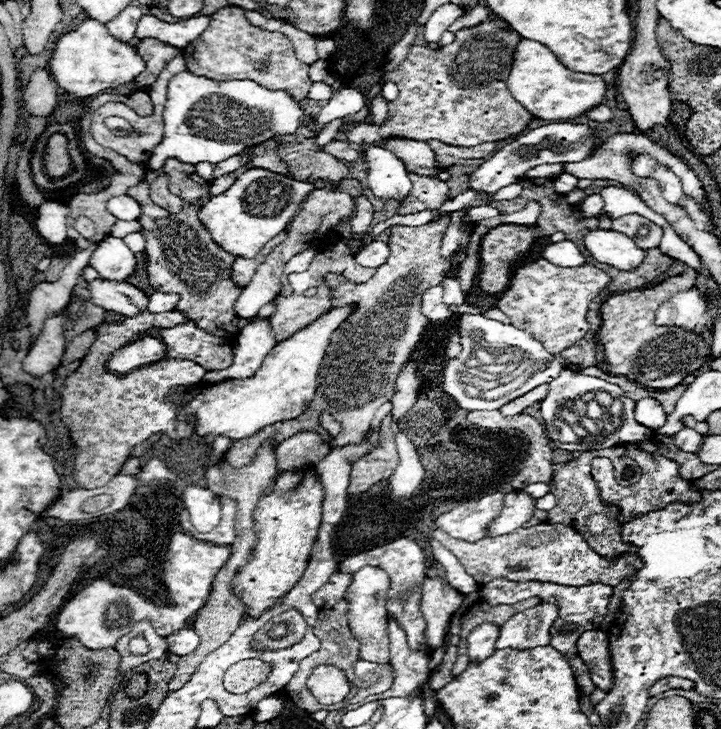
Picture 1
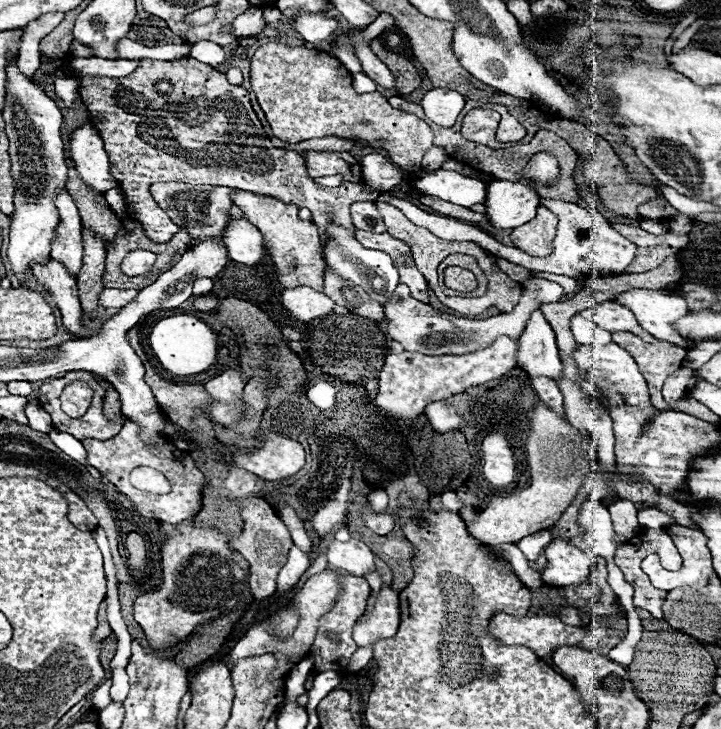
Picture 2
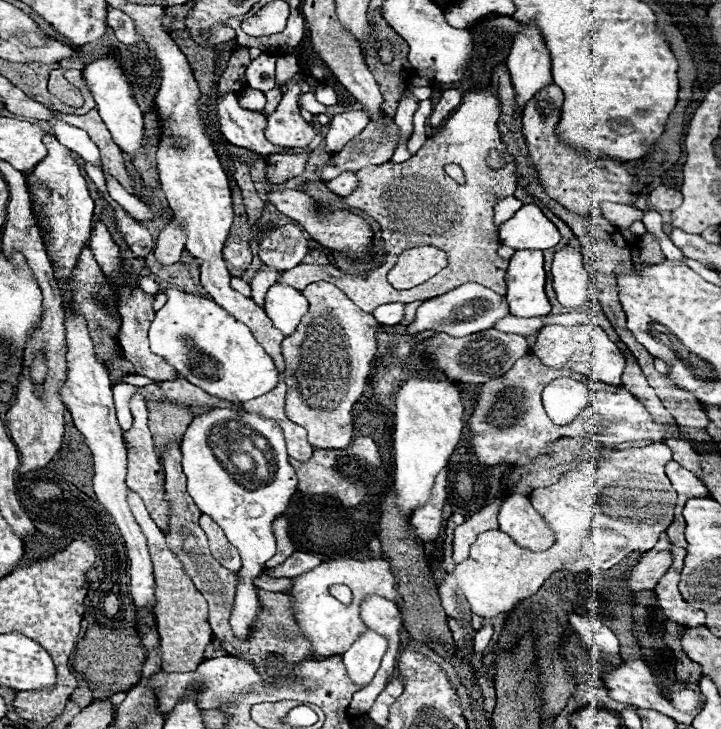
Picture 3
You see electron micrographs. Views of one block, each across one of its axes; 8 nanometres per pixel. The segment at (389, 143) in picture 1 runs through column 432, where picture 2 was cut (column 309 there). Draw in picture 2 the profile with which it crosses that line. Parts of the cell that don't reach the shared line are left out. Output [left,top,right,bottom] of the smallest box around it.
[306,152,362,184]

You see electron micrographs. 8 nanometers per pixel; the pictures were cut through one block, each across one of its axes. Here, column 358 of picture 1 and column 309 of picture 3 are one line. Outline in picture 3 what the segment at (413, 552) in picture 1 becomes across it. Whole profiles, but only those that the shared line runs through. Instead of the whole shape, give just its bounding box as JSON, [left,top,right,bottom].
[266,552,322,578]

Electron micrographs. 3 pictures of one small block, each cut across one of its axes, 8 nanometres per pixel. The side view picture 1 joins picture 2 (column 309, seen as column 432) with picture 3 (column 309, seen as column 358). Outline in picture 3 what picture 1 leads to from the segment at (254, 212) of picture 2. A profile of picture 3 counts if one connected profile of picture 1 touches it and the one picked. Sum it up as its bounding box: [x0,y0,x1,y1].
[282,282,380,450]

